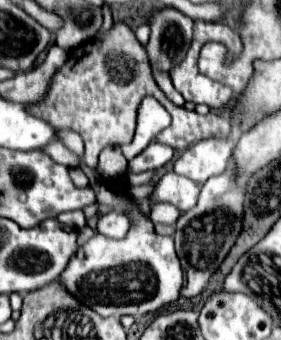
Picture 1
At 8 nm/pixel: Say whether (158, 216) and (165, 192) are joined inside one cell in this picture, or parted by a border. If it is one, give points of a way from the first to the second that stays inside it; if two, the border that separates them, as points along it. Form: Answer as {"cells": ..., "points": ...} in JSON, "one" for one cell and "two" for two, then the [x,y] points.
{"cells":"two","points":[[152,206],[156,205],[157,203],[173,204],[174,206],[176,206],[176,208],[178,208],[178,210],[180,210],[181,213]]}

